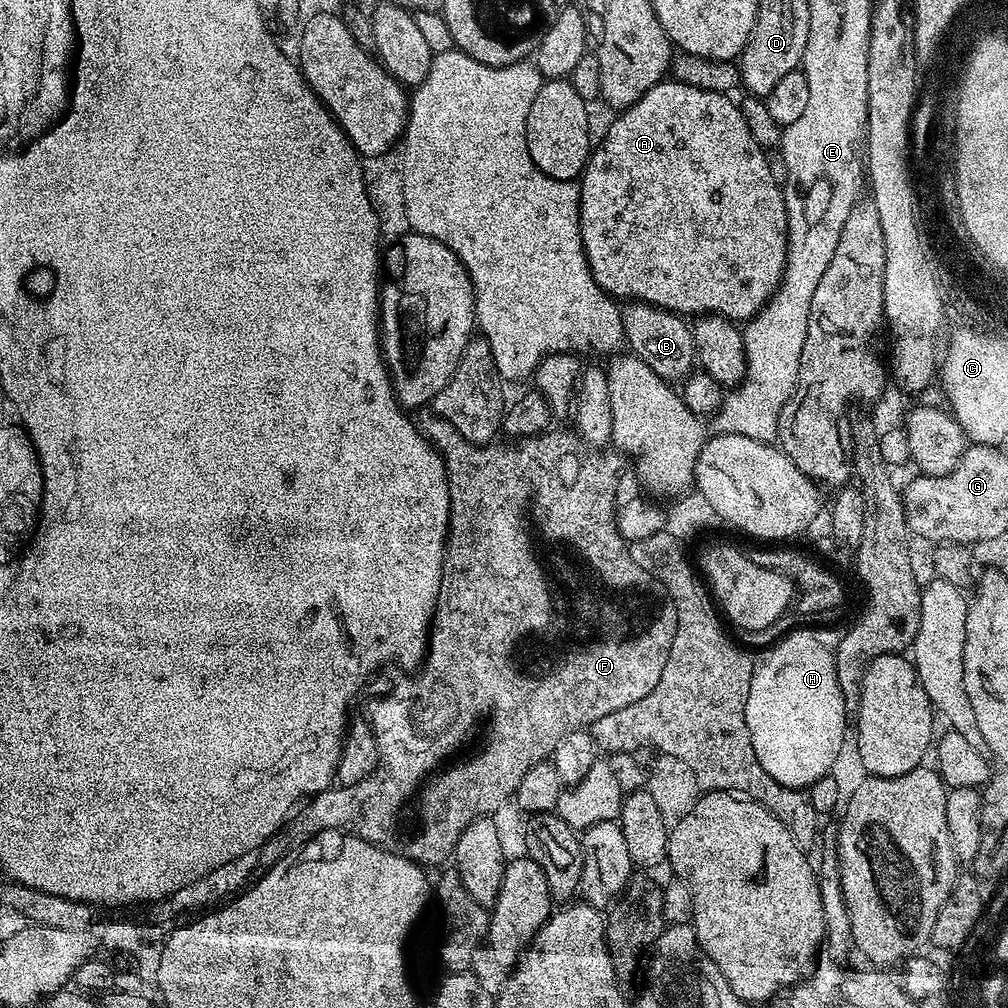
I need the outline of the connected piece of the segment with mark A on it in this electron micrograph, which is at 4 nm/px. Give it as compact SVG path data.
M665 78L660 83L655 84L650 90L646 90L646 94L642 94L642 98L638 98L638 102L634 102L629 108L623 109L619 113L620 116L608 129L604 132L604 137L599 137L598 143L593 147L589 157L588 164L584 167L582 175L579 177L580 185L580 233L582 234L582 246L584 253L588 259L588 269L592 271L594 282L598 282L598 286L603 292L615 298L620 302L639 302L642 304L653 304L659 308L665 308L668 312L677 313L685 318L699 318L705 314L714 316L725 316L727 320L733 322L747 322L764 309L768 299L774 295L776 289L780 287L780 280L784 276L784 267L786 266L786 258L788 257L788 219L786 218L786 202L784 201L784 193L781 185L778 183L778 176L772 173L772 168L768 165L765 149L760 148L758 142L754 140L750 129L746 124L743 114L740 112L740 105L736 100L732 101L731 95L722 92L711 92L710 90L697 90L695 86L686 86L678 83L677 80Z

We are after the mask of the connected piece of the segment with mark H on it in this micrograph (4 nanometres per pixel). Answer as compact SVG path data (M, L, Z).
M800 628L784 637L778 644L756 654L753 659L752 674L750 682L750 693L746 700L746 724L750 730L751 745L754 746L755 757L762 763L762 768L780 785L787 788L807 789L818 780L818 778L829 775L835 767L837 756L843 751L846 742L846 714L848 707L838 684L836 652L840 645L843 631L836 628Z

